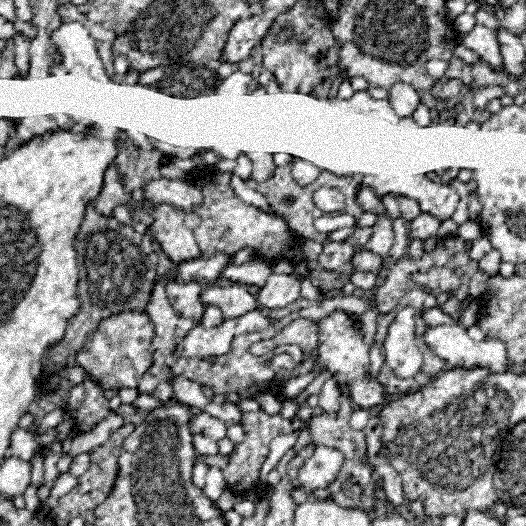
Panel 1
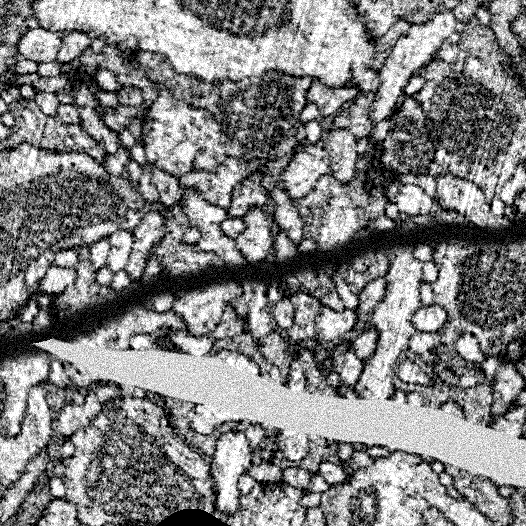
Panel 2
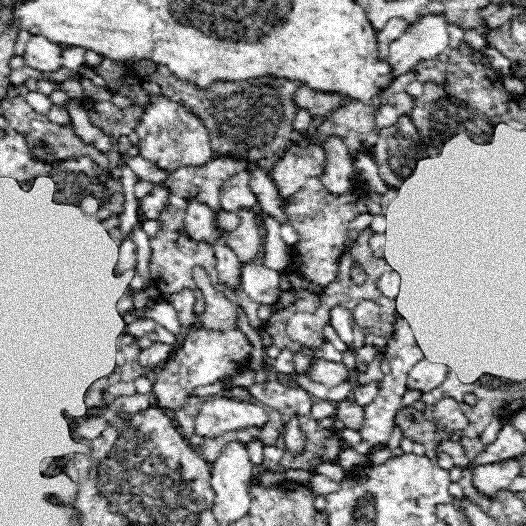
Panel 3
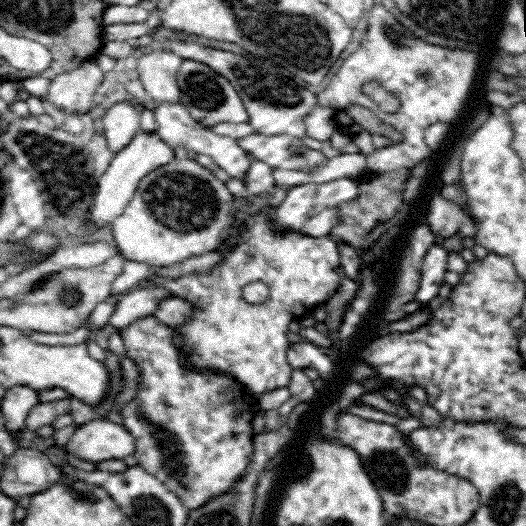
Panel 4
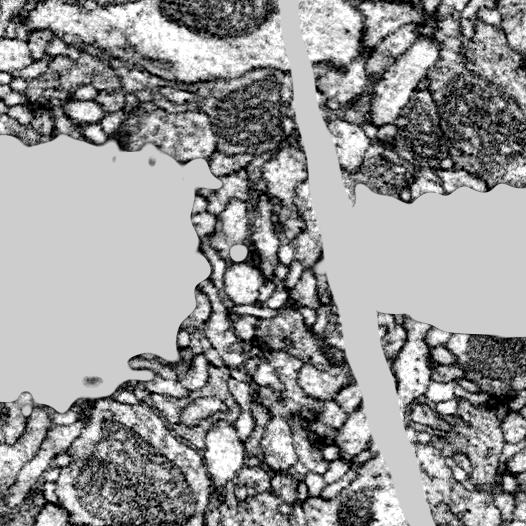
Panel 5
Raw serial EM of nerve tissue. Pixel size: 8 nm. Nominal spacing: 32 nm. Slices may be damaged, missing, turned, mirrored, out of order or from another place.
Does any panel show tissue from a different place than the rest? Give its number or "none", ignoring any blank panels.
4

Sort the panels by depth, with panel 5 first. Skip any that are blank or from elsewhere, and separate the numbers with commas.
5, 2, 1, 3

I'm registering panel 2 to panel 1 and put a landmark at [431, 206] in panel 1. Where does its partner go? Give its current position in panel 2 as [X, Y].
[369, 371]

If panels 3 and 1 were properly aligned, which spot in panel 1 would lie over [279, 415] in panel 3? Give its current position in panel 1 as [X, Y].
[414, 292]

